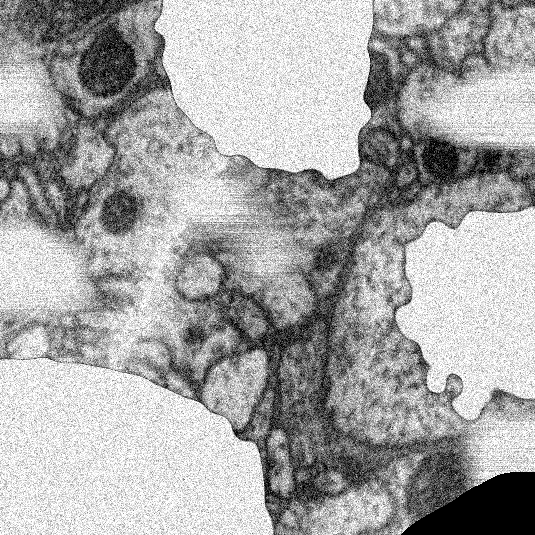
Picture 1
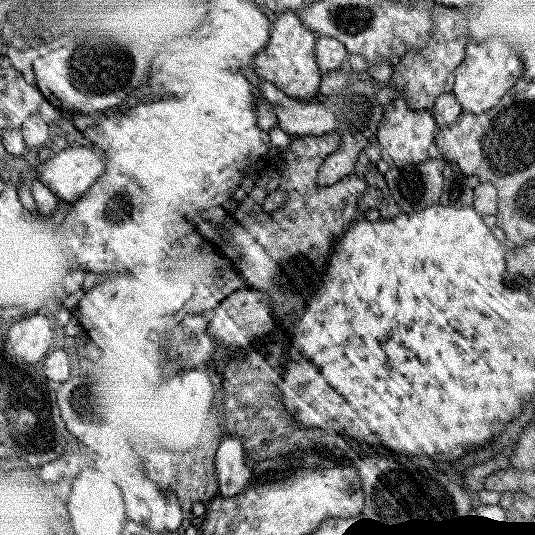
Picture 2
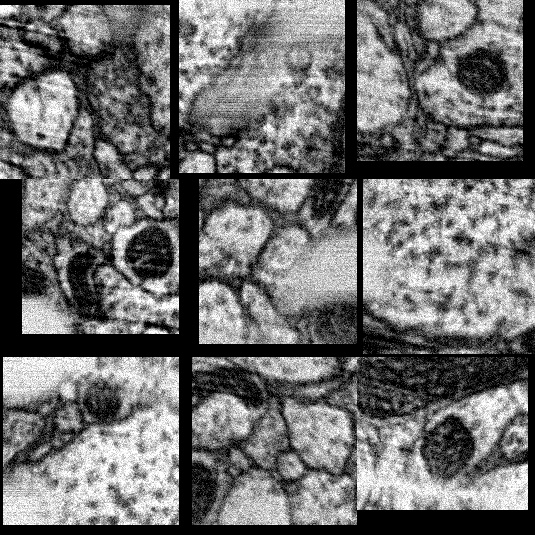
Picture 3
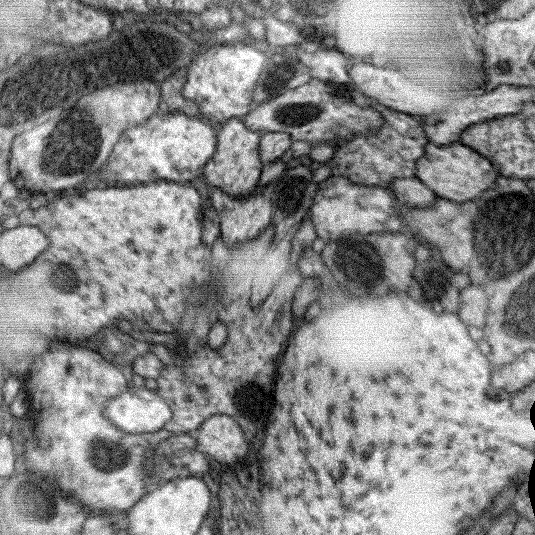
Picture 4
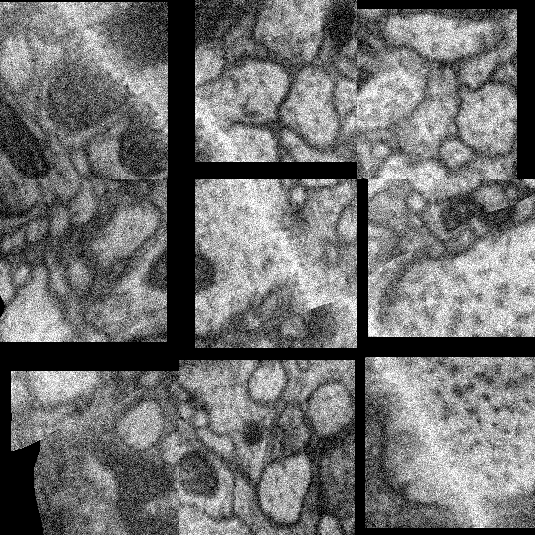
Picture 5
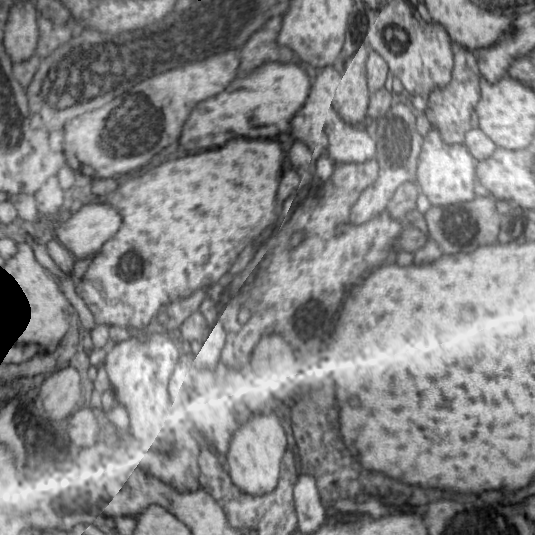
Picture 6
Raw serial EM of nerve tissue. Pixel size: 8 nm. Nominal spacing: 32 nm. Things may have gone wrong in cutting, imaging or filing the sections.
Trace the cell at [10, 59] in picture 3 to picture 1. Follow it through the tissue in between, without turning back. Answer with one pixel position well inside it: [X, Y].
[201, 336]

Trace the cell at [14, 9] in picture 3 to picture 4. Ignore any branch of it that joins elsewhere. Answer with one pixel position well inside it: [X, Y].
[142, 412]

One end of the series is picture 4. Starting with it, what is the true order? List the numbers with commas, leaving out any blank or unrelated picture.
4, 2, 6, 5, 1, 3

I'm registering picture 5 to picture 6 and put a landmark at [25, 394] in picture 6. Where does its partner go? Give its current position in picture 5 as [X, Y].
[99, 437]

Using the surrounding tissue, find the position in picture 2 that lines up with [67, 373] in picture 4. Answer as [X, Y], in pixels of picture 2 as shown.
[113, 299]

